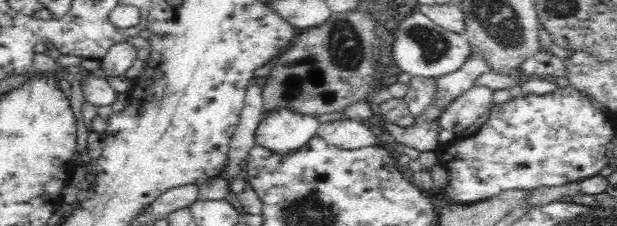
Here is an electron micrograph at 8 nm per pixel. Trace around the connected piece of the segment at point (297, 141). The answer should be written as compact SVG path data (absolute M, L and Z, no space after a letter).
M287 106L276 112L263 112L256 130L256 142L276 154L290 154L302 148L317 133L321 124L318 119Z

